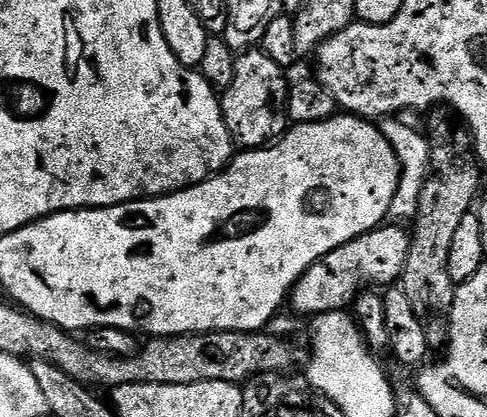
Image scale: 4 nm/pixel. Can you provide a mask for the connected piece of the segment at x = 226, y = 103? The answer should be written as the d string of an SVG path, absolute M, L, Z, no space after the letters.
M253 47L237 56L236 66L234 67L234 83L230 83L230 87L223 90L220 97L220 110L233 142L241 150L263 149L283 137L289 128L288 90L290 81L289 78L284 78L284 75L286 75L285 70L270 55L264 53L259 48Z

